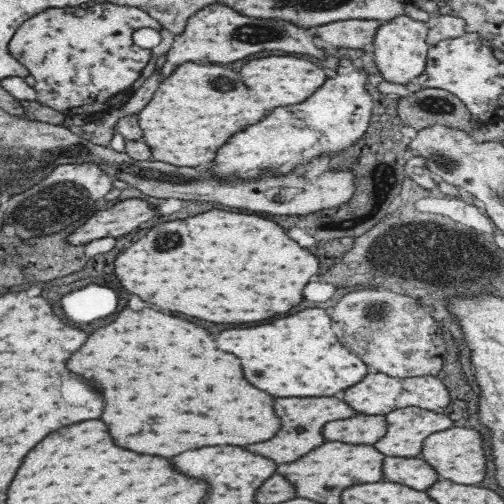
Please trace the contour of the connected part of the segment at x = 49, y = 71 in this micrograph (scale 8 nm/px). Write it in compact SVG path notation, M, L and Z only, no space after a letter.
M107 2L93 4L87 9L47 8L17 27L8 44L8 51L35 78L33 87L40 104L50 106L67 117L75 114L97 116L109 110L108 103L112 96L138 85L151 65L151 50L142 49L132 41L132 33L138 28L154 28L160 32L163 26L138 6L118 6Z

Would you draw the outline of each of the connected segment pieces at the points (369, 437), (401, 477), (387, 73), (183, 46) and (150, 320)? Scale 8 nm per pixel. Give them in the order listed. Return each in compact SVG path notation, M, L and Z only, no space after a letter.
M358 414L348 420L334 420L324 426L326 440L340 440L348 444L376 444L386 430L384 416Z
M384 458L384 476L390 482L400 482L416 490L428 490L438 482L436 470L418 458Z
M405 14L389 19L381 24L374 36L374 60L386 82L408 84L424 72L427 63L428 25L426 21L416 21Z
M216 3L204 6L202 10L188 18L184 32L174 37L172 48L166 53L166 61L160 70L161 76L168 78L184 62L200 63L200 60L208 58L208 62L230 64L264 50L310 54L322 60L326 58L324 48L316 46L316 33L310 34L309 29L292 26L290 22L286 24L280 20L248 18L244 14L238 14L232 7Z
M124 308L112 324L88 336L86 344L68 360L68 368L102 392L106 400L102 420L108 424L114 442L134 452L172 458L202 446L248 446L266 442L280 430L274 398L250 386L242 374L240 360L234 354L218 350L216 340L206 328L178 316L166 316L150 308L140 312Z

